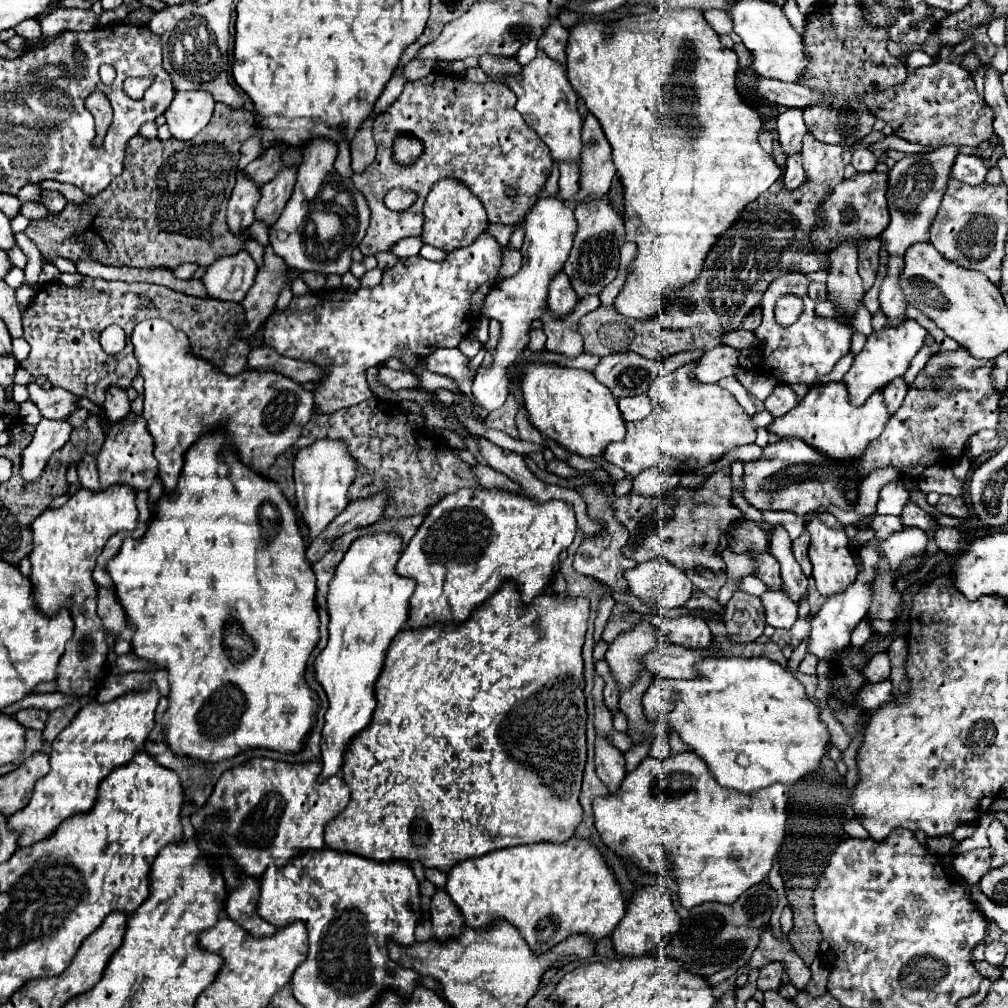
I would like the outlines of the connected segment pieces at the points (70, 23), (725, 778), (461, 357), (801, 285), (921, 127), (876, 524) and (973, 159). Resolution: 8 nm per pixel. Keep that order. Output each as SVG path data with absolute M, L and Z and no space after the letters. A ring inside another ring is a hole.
M57 8L49 16L41 20L41 30L43 36L57 36L59 32L65 32L67 28L73 28L75 32L81 30L95 30L99 26L97 14L87 8Z
M733 656L703 660L697 668L701 672L701 678L697 680L655 678L655 682L643 696L643 710L649 720L659 720L659 712L667 706L669 700L673 700L673 696L677 696L675 708L663 720L679 732L689 750L697 752L707 762L711 774L721 786L737 792L755 792L775 782L793 786L803 780L803 776L819 770L823 756L831 748L831 732L821 720L819 708L809 700L803 684L785 666L765 656Z
M459 348L437 350L435 354L425 358L425 366L435 372L443 374L457 382L457 386L471 398L471 382L475 378L475 370L469 368L469 358Z
M785 272L779 278L775 278L765 290L761 300L763 320L759 328L753 330L755 338L759 340L759 346L755 348L755 352L761 358L761 368L767 374L775 376L781 384L793 388L799 400L803 400L813 380L817 380L819 376L827 376L837 364L837 360L851 350L851 334L853 334L853 328L847 324L841 324L841 320L817 316L815 306L811 304L811 300L807 300L807 288L809 288L809 278L801 272ZM783 294L797 294L805 298L803 316L799 316L799 320L791 326L783 326L775 320L773 308L777 298Z
M939 60L935 64L915 68L903 84L865 96L865 106L875 116L891 124L895 132L909 130L911 142L931 148L949 144L975 148L993 134L993 112L977 94L971 76L957 62Z
M875 514L871 518L871 530L875 532L877 540L885 540L891 532L901 530L901 528L903 528L903 522L897 516L879 516L879 514Z
M965 154L957 156L953 164L953 172L951 172L955 180L961 180L973 186L981 184L985 180L985 174L987 174L987 162L977 156L965 156Z

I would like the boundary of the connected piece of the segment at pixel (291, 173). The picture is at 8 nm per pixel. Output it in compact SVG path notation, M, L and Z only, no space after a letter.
M283 166L281 172L277 172L277 176L273 180L269 180L269 184L263 184L261 200L255 208L255 218L275 224L293 192L295 180L297 180L297 168Z

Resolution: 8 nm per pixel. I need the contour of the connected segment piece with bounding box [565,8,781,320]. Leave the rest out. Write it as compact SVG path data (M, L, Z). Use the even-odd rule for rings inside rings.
M657 8L653 12L649 12L646 15L633 15L627 22L627 17L622 19L608 22L605 20L591 20L591 22L577 22L575 26L569 28L569 42L567 42L567 76L569 76L569 82L571 86L577 90L579 98L583 98L587 110L597 116L597 120L601 122L603 130L605 130L605 136L613 148L613 162L615 162L615 168L621 176L621 182L623 182L623 188L625 188L625 212L623 212L623 218L625 218L625 228L627 228L627 234L625 234L625 240L631 240L639 246L637 250L637 258L635 262L631 264L629 268L629 274L627 274L627 282L625 286L621 288L619 296L615 298L615 308L629 316L629 318L637 318L637 320L643 320L643 318L649 318L649 316L657 316L657 312L661 312L661 308L665 308L665 296L671 292L671 290L677 290L681 286L685 286L687 282L695 280L697 274L699 274L699 268L709 252L709 248L715 244L717 236L721 232L725 232L739 216L739 212L749 204L753 202L759 194L763 194L765 190L769 190L769 186L781 176L781 168L775 164L775 160L759 146L757 142L757 136L759 136L759 130L761 130L761 116L751 108L747 106L741 96L737 94L737 88L735 88L735 74L737 74L737 56L731 48L725 48L719 40L719 34L707 24L705 16L703 16L703 10L665 10L665 8ZM633 180L647 180L649 186L655 186L655 192L653 192L653 200L649 196L649 192L641 192L645 190L643 186L633 186ZM629 216L635 218L635 222L631 224Z

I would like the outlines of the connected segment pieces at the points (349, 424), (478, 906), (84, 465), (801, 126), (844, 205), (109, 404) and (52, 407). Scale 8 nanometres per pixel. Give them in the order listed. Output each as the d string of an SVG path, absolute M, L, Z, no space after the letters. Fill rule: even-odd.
M369 398L361 404L341 408L333 414L313 414L313 418L303 426L301 438L293 448L283 452L275 464L269 468L267 476L279 482L285 496L295 504L293 492L293 456L299 448L313 444L321 438L343 438L349 444L349 452L359 460L359 474L349 492L351 502L357 498L367 498L383 488L391 490L391 502L383 516L413 516L421 514L433 504L437 504L445 494L451 494L459 488L479 488L473 478L471 468L461 462L451 448L431 446L431 440L425 436L413 436L413 428L407 424L399 404L391 404L379 398Z
M571 836L561 844L535 842L529 846L513 846L489 852L479 858L463 860L449 872L445 890L463 912L467 926L485 928L493 920L505 918L521 930L521 936L535 952L547 952L575 932L589 934L593 940L609 936L625 916L627 908L615 872L609 866L605 854L591 840L577 836Z
M85 454L81 458L81 464L77 468L77 474L79 474L79 480L85 488L89 490L97 490L99 488L99 476L97 476L97 460L89 454Z
M787 108L783 114L779 114L777 132L779 132L779 142L781 142L785 154L793 154L793 152L801 150L801 140L807 134L805 122L803 122L803 110Z
M857 172L855 176L837 184L837 188L831 192L831 196L821 208L823 222L817 230L823 236L813 234L813 246L817 248L817 252L833 250L839 244L839 240L851 240L853 244L857 244L859 238L877 238L887 228L887 180L887 172Z
M109 388L103 402L103 412L111 422L119 422L121 418L125 418L129 412L127 392L123 388Z
M37 382L27 384L29 388L29 400L35 402L39 412L45 418L55 418L55 420L65 420L73 410L75 410L75 396L63 388L41 388Z

